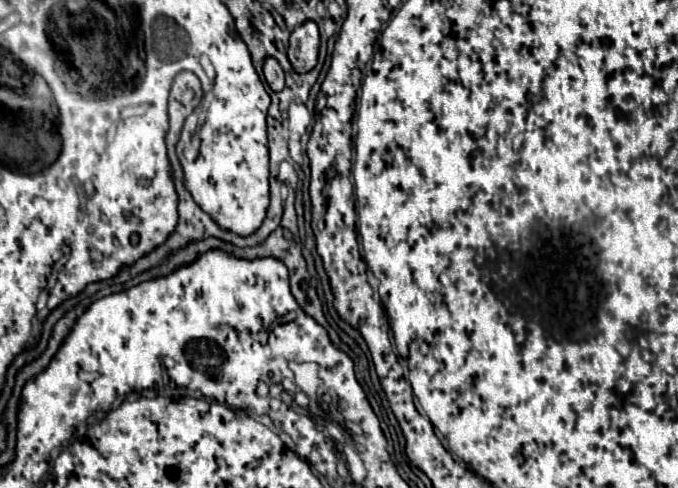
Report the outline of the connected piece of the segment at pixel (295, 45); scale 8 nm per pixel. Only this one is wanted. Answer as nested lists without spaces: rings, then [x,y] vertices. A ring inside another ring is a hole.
[[[305,21],[291,33],[287,55],[297,73],[309,73],[317,65],[319,43],[319,29],[313,21]]]

